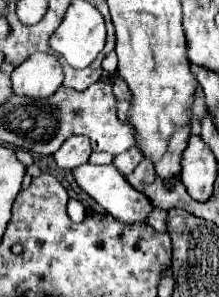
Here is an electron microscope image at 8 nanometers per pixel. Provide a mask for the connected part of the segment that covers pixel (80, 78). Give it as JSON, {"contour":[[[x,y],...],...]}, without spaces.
{"contour":[[[102,54],[100,58],[96,58],[84,70],[74,70],[70,66],[64,66],[64,86],[74,88],[74,90],[86,90],[90,84],[94,84],[96,80],[100,80],[100,76],[102,76],[102,60],[104,58],[106,58],[106,54]]]}

